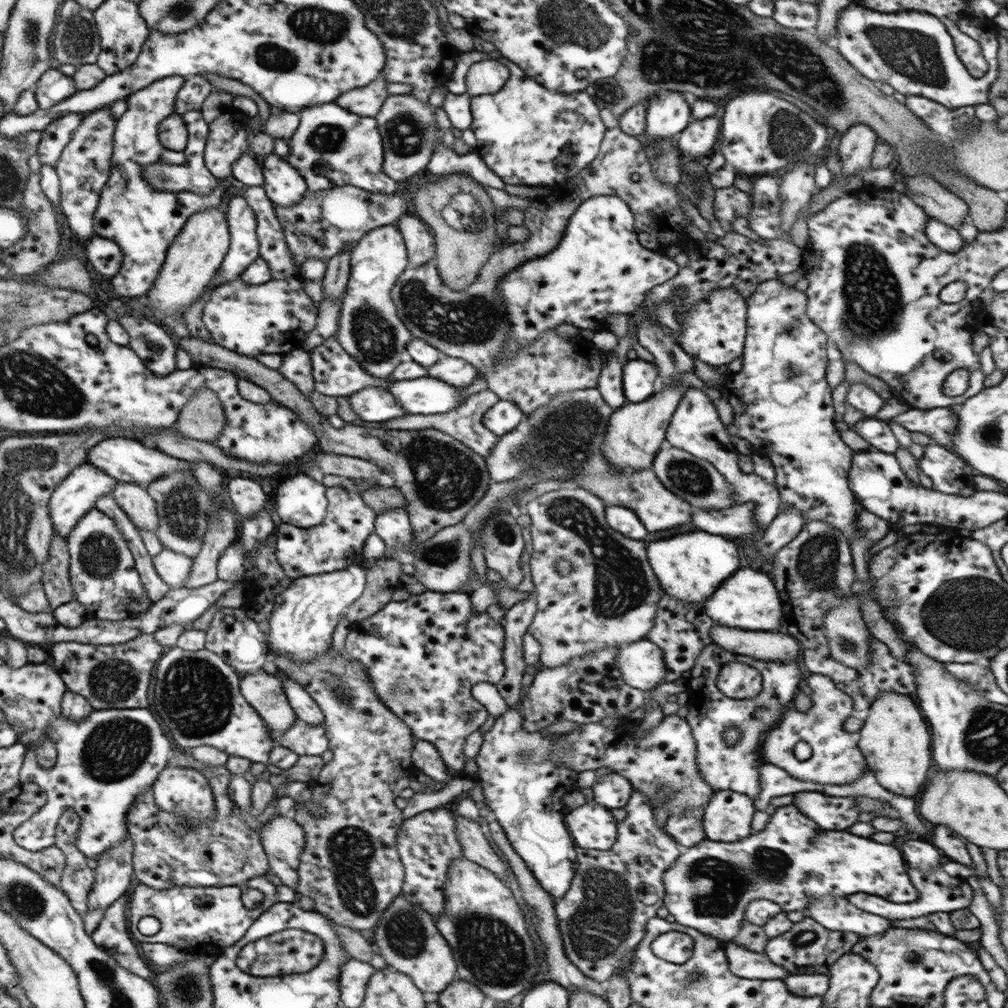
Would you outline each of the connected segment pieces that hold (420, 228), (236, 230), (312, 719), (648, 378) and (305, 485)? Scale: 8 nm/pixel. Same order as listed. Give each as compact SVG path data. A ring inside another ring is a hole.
M413 213L401 214L394 222L407 248L407 255L410 266L420 266L426 264L434 258L436 245L429 226Z
M234 195L229 200L226 215L231 233L230 252L208 284L212 290L246 272L259 257L258 219L255 211L246 196Z
M278 670L283 682L283 687L289 700L290 706L294 709L298 719L308 724L321 724L325 722L324 713L314 702L314 699L297 682L287 677L287 674Z
M628 359L623 368L623 394L627 403L646 401L654 395L658 373L654 364L643 359Z
M306 473L286 476L273 491L278 516L283 523L303 529L319 525L326 514L326 490Z

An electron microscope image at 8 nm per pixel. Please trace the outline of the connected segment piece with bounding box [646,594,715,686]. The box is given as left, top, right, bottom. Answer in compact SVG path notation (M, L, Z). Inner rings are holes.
M665 594L658 603L657 606L657 615L655 618L655 623L654 626L651 628L650 633L648 633L646 639L650 640L650 642L652 642L652 644L656 644L658 645L663 652L663 657L664 657L664 662L665 662L665 667L667 670L667 673L665 674L665 676L663 676L663 682L659 682L658 685L664 683L664 682L674 682L676 680L678 680L681 677L687 676L691 670L691 668L694 666L694 663L696 662L696 658L698 658L698 655L700 654L700 652L702 652L702 649L708 645L710 645L712 643L712 638L710 638L710 630L712 630L712 627L715 625L715 622L705 613L705 609L702 605L697 605L694 604L691 601L680 601L680 600L676 600L673 596L670 596L669 594Z

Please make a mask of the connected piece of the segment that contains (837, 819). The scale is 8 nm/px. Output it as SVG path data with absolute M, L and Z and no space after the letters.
M814 790L795 792L792 795L792 805L824 830L846 831L859 822L861 810L854 797L834 797Z

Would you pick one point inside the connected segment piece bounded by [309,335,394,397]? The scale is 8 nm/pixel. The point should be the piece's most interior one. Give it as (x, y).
(335, 373)

